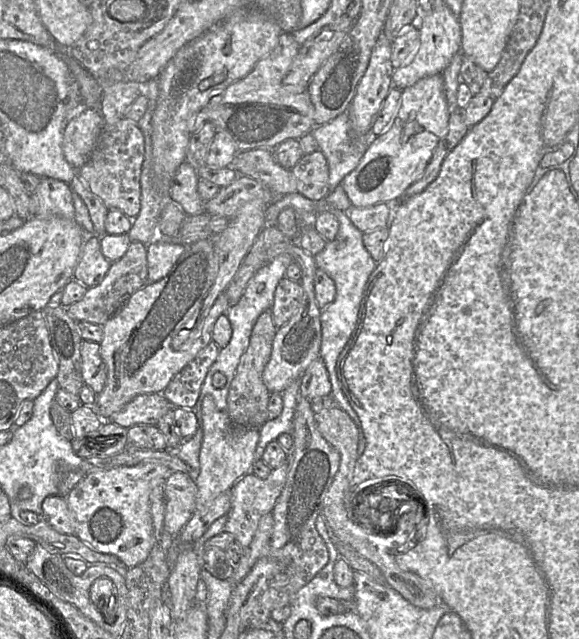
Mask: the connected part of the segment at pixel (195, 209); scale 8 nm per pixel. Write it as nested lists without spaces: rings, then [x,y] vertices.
[[[187,161],[179,166],[173,177],[170,197],[178,202],[188,215],[205,213],[205,201],[197,190],[198,182],[196,170]]]

